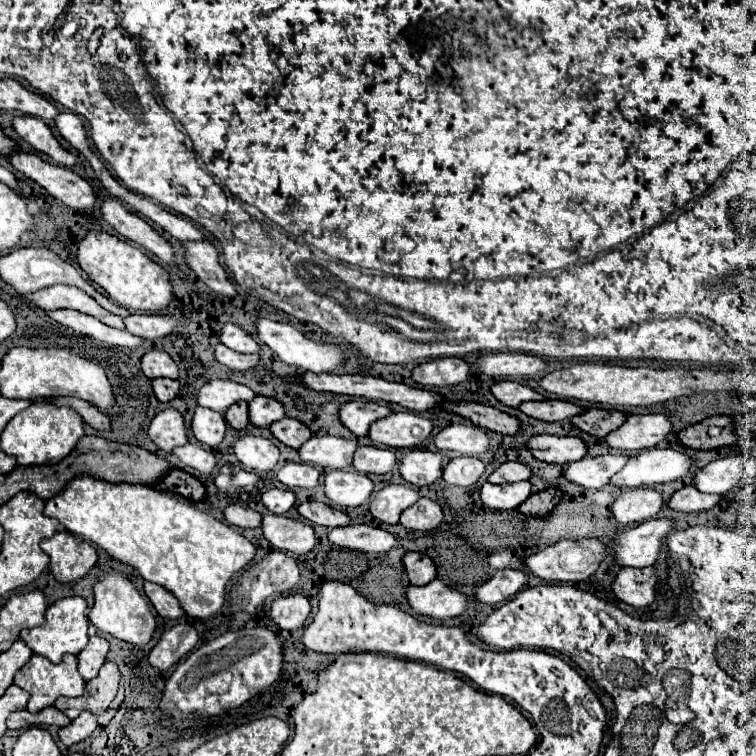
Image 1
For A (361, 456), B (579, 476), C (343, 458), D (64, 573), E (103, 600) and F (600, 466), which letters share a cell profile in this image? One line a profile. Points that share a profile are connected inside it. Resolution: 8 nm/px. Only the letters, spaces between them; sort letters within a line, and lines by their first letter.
A
B F
C
D
E

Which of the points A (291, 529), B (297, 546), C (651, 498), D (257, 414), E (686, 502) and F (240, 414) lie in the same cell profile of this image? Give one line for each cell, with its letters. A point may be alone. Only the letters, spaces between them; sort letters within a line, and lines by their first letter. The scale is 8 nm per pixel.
A B
C
D
E
F

